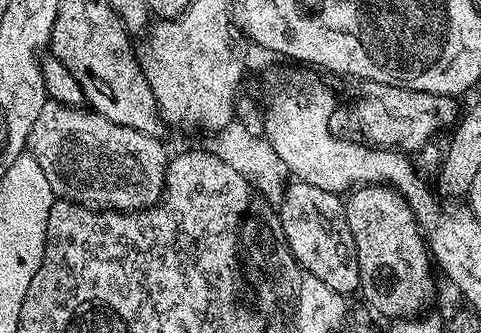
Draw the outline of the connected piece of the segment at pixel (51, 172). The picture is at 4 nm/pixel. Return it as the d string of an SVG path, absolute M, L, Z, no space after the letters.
M48 100L42 112L38 112L34 128L30 128L26 150L34 156L34 160L38 160L38 164L42 164L42 172L46 172L46 180L50 180L50 188L57 199L99 211L135 212L155 206L164 193L170 153L162 143L160 138L151 138L134 128L114 124L114 120L106 120L106 116L91 109Z

